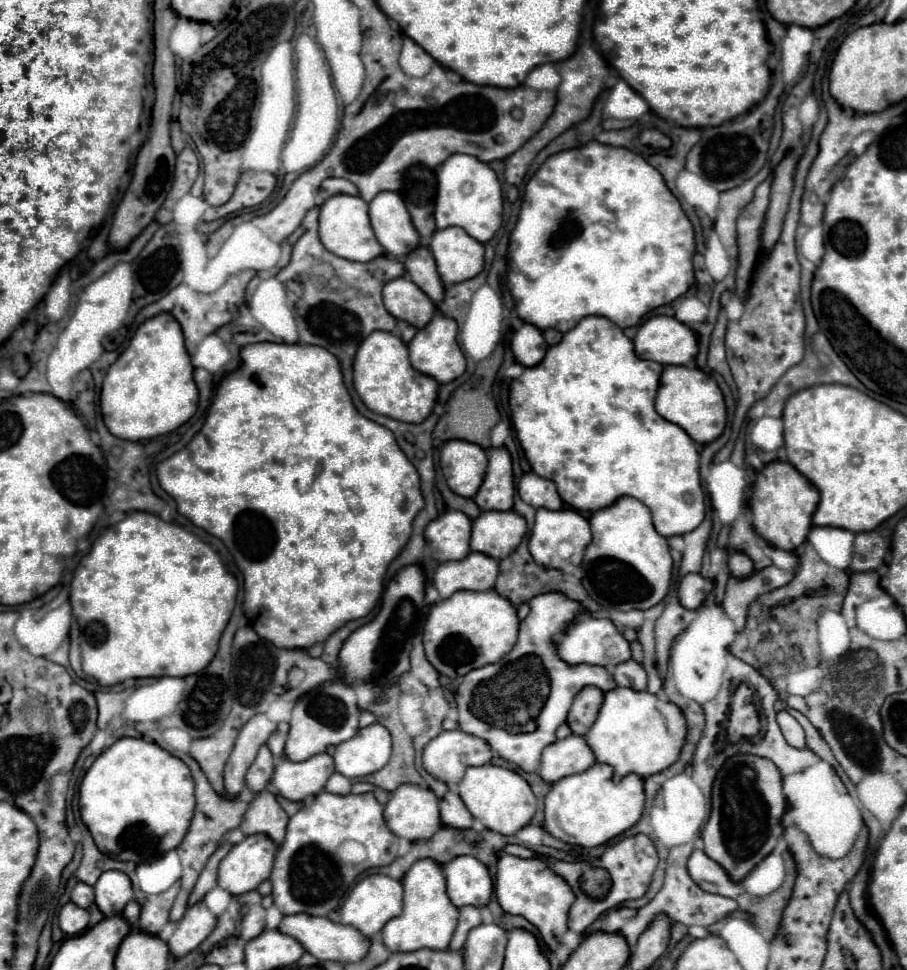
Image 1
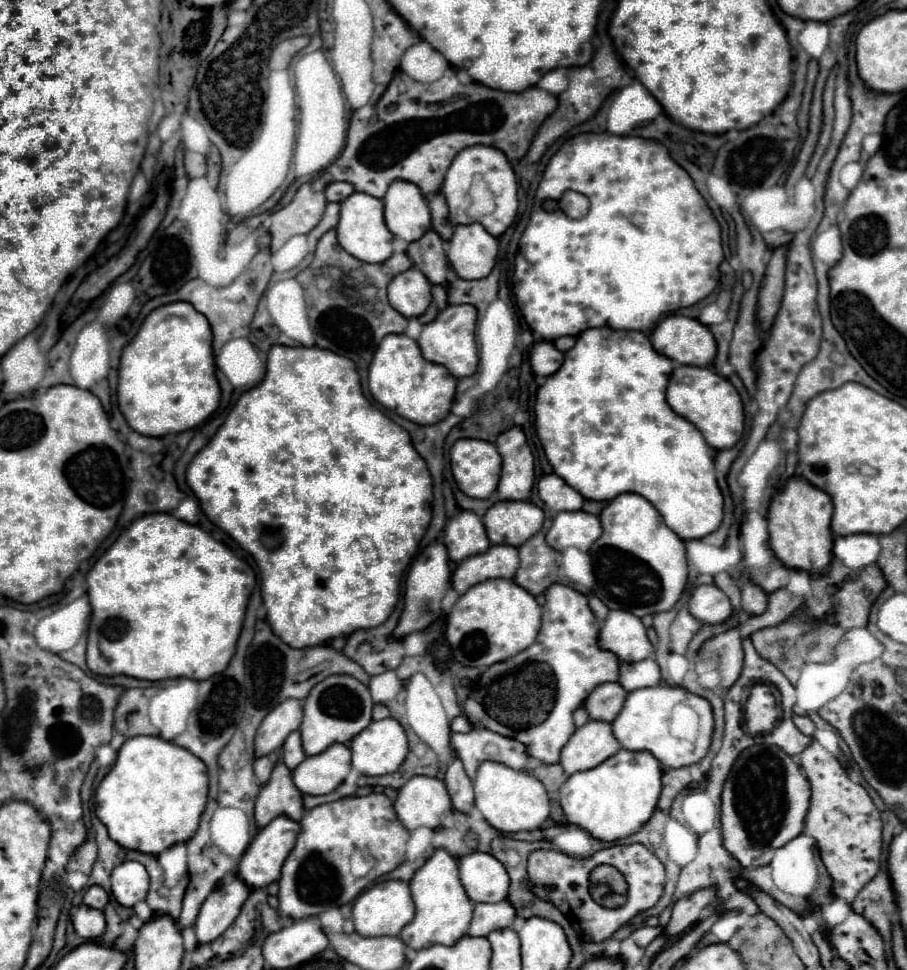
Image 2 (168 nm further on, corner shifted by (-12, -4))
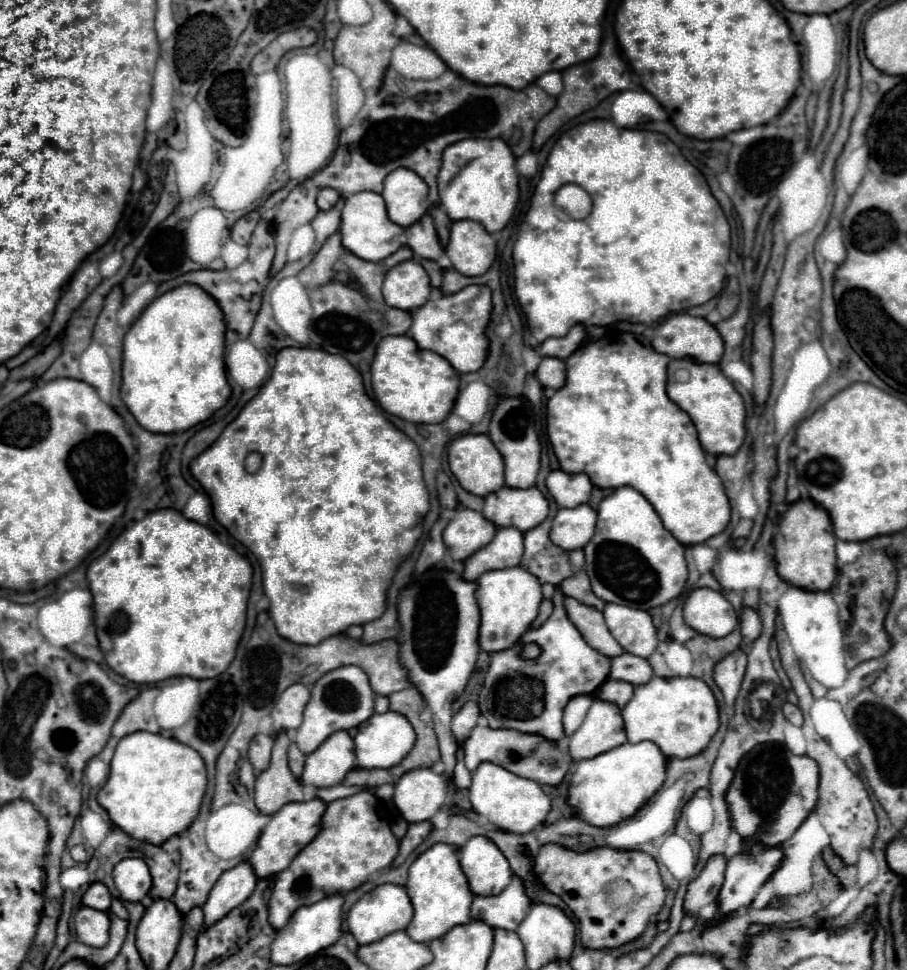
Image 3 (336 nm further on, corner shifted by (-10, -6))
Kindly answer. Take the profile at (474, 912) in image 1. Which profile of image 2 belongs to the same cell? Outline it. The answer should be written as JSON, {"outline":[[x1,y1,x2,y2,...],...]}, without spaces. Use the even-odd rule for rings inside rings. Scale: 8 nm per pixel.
{"outline":[[508,901,500,903,478,903,474,907,472,925,468,929,470,937,486,937,490,931,510,927,514,921,514,907]]}

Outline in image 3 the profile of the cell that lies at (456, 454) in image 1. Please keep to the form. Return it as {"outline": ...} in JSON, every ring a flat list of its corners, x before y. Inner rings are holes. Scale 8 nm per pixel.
{"outline":[[466,433,454,439,448,447,448,463,450,463,450,471,460,481,460,485,474,495,486,497,488,493,494,493,504,487,504,461,488,435]]}

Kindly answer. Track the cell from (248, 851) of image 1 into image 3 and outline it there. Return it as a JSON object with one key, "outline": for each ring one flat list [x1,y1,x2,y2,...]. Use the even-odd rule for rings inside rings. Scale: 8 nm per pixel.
{"outline":[[310,799,310,801,296,801,296,803,286,803,278,813,274,813,262,831,262,837,258,839,256,849,250,853,246,859,252,867,254,873,262,877,270,877,280,873,290,865,290,861,320,833,322,829,322,815,326,811,326,801,322,799]]}

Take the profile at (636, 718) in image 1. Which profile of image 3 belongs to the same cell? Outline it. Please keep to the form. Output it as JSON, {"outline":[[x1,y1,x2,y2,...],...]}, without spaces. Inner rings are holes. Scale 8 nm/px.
{"outline":[[652,677,634,689,634,697,622,709,630,743,654,741,666,757,694,757,716,735,720,725,718,703,712,689,696,677]]}

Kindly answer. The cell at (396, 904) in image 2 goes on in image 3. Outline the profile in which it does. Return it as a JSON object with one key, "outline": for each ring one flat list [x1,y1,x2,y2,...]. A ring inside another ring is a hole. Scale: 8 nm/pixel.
{"outline":[[386,883,386,885,378,885,370,893,366,893,362,899,358,899,358,903,348,913,348,929,358,941,358,945,370,945,394,931,406,929,410,923,410,917,412,917,412,905,406,889,402,885]]}

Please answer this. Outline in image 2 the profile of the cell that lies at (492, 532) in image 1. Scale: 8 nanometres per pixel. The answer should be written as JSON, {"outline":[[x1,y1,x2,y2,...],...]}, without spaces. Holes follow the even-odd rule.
{"outline":[[498,501,484,515,486,535,492,545,520,547,542,529,542,523,542,509,530,501]]}

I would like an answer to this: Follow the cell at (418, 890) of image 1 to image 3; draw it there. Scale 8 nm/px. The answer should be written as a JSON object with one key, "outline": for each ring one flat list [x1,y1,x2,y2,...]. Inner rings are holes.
{"outline":[[436,843,430,849,426,849,422,855,418,855,416,861,410,865,408,883,404,887,414,905,414,919,406,929,406,933,414,941,428,943,432,939,442,937,454,925,464,925,466,921,472,919,470,903,474,899,474,893,468,887,468,879,460,867,458,853,452,845]]}

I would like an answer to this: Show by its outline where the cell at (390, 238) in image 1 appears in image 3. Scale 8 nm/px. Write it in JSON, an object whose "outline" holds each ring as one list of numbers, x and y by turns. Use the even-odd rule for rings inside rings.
{"outline":[[394,169,386,181,382,197,386,201,388,217,406,227,418,221,428,211,428,185,412,169]]}

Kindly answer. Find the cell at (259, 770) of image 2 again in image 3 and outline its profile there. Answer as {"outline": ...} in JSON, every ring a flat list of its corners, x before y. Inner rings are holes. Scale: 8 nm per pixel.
{"outline":[[258,733,258,735,252,737,250,747,248,747,248,757,250,757,250,763,254,765,254,769,256,769,258,773,260,773,262,769,266,769,266,765,270,763,272,745,274,745,274,737,272,737,272,735]]}

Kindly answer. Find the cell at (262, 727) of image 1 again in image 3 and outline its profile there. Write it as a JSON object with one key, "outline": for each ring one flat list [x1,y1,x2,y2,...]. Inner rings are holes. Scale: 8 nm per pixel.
{"outline":[[302,683,290,685,278,699,278,703,272,709,274,717,274,729,276,733,280,731,294,731,302,723,302,713,304,707,310,699,310,687]]}

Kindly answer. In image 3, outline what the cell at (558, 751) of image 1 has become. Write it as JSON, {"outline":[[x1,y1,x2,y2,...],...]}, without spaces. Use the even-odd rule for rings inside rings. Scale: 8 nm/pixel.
{"outline":[[594,699,582,727,570,737,568,749,574,761,596,757,626,741,622,709,616,703]]}

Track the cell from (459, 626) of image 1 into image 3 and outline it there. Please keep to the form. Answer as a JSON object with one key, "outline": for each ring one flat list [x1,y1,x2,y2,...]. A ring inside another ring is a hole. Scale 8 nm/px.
{"outline":[[510,567,510,569,494,569,486,571,478,581,476,599,480,605,482,625,480,625,480,649,488,653,496,653,508,649,518,641,518,637,530,627,530,623,538,617,538,609,542,603,542,585,538,577,534,577,526,567]]}

